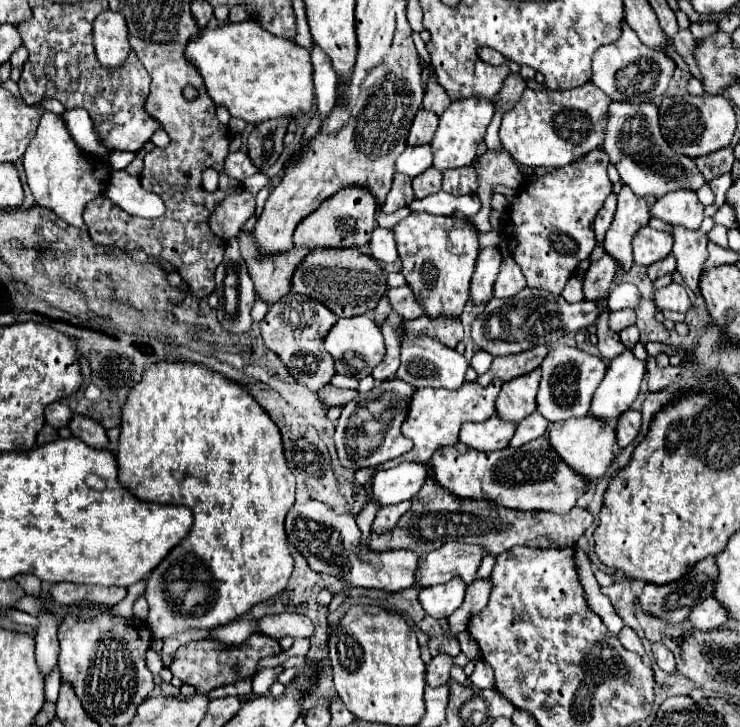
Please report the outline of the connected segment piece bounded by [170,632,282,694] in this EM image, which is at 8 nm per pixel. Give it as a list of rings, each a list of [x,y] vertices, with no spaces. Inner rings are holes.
[[[254,632],[250,634],[244,644],[238,644],[238,646],[226,646],[224,642],[218,642],[218,640],[192,640],[184,646],[180,646],[176,652],[174,652],[174,662],[170,666],[172,674],[178,676],[182,682],[188,682],[196,688],[196,692],[200,694],[208,694],[216,688],[222,688],[226,684],[232,684],[232,682],[238,682],[238,680],[246,680],[246,678],[252,678],[258,670],[258,662],[266,656],[278,656],[282,652],[278,640],[272,640],[260,632]]]

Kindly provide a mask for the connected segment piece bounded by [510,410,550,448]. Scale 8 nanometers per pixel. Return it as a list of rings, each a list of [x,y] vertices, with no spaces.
[[[534,410],[532,416],[524,418],[524,420],[518,424],[516,436],[512,438],[512,444],[510,444],[510,446],[518,448],[518,446],[522,446],[522,444],[528,444],[528,442],[544,436],[546,430],[548,430],[548,424],[550,424],[550,422],[544,420],[544,416],[540,416],[538,410]]]

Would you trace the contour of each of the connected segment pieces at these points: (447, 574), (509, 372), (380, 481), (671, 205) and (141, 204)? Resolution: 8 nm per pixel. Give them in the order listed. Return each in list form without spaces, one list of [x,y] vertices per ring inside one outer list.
[[[446,542],[436,552],[428,552],[428,556],[420,558],[420,572],[416,574],[416,588],[446,584],[452,578],[464,580],[464,584],[472,584],[476,580],[478,568],[486,556],[486,548]]]
[[[532,346],[520,354],[510,354],[510,356],[500,356],[492,360],[492,366],[486,374],[478,376],[478,384],[488,386],[490,380],[500,378],[502,382],[514,380],[526,372],[532,372],[534,368],[538,368],[542,364],[546,356],[546,346]]]
[[[402,462],[394,468],[380,470],[374,476],[374,498],[380,506],[398,504],[416,496],[428,478],[428,464]]]
[[[680,190],[680,192],[664,194],[650,208],[652,216],[656,216],[668,224],[680,224],[690,230],[696,230],[700,226],[700,222],[704,218],[702,210],[704,210],[704,206],[698,200],[694,190]]]
[[[124,170],[112,172],[112,182],[108,182],[108,188],[102,192],[102,196],[112,200],[116,206],[130,212],[132,216],[158,218],[166,210],[160,196],[144,190],[140,180],[126,174]]]

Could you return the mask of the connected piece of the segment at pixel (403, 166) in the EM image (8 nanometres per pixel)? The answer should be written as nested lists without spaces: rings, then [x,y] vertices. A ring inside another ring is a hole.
[[[406,146],[406,150],[396,160],[396,170],[414,178],[432,166],[432,148],[424,146]]]

